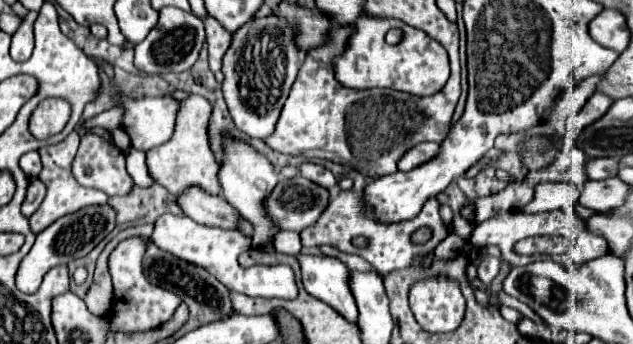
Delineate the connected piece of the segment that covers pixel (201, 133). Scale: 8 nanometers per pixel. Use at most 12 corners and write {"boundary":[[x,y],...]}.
{"boundary":[[206,98],[180,100],[174,134],[146,152],[152,180],[178,196],[218,194]]}

